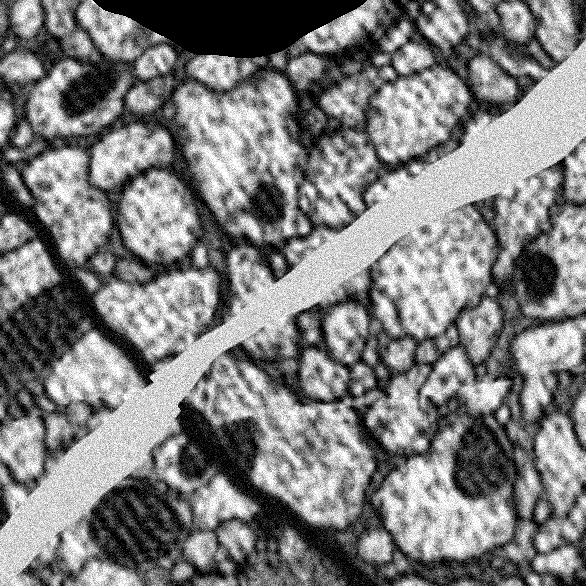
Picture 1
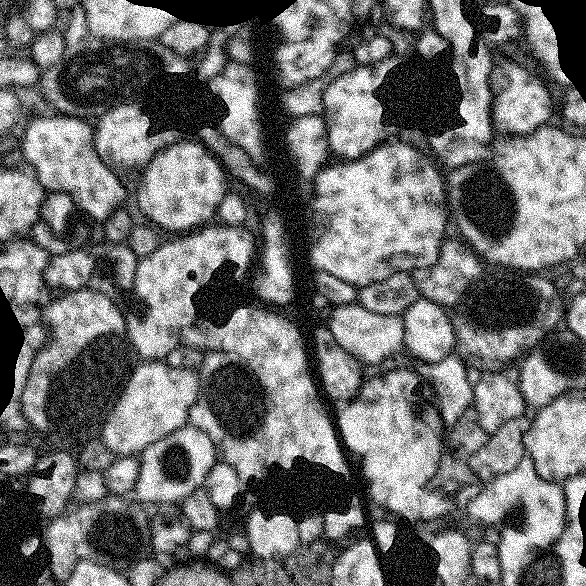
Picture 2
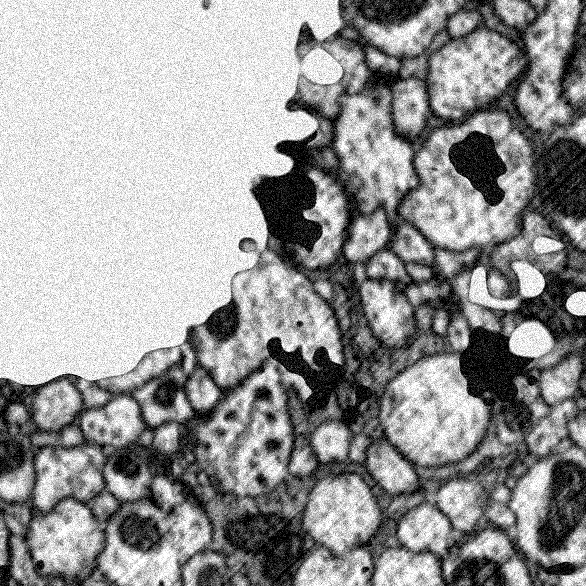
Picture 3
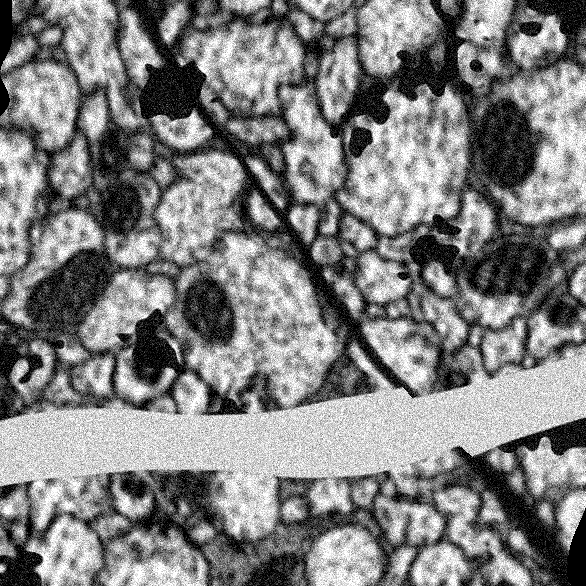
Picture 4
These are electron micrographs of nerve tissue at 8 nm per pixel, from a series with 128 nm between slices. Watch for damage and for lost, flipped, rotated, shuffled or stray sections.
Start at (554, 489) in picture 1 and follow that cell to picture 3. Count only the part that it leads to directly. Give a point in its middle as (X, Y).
(561, 382)

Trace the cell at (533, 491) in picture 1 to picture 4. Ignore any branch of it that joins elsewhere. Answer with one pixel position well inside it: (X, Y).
(429, 309)

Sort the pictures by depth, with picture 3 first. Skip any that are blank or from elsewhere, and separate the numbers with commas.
3, 4, 2, 1

